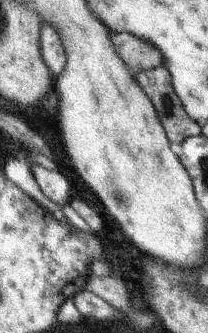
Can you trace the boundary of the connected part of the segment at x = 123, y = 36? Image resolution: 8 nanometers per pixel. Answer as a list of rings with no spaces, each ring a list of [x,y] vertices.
[[[115,33],[112,42],[122,58],[128,63],[128,66],[135,67],[136,73],[139,70],[150,70],[152,67],[164,63],[164,53],[162,51],[159,51],[155,45],[151,45],[143,39],[137,39],[129,33]]]

